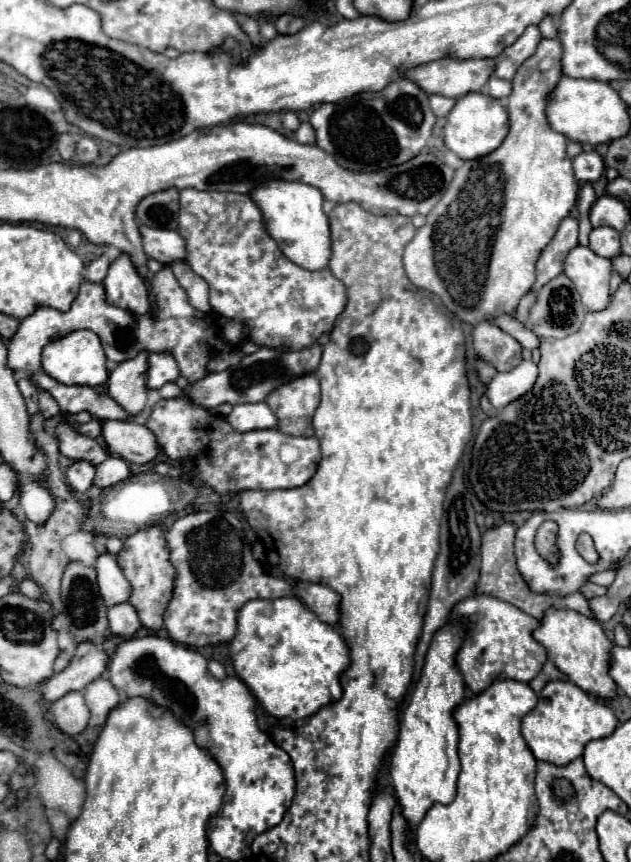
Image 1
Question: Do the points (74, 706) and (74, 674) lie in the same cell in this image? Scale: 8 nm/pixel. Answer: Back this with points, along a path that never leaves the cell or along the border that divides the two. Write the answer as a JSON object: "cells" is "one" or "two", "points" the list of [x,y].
{"cells":"two","points":[[50,704],[54,703],[56,700],[59,700],[60,698],[62,698],[62,696],[68,694],[68,692],[83,691]]}

